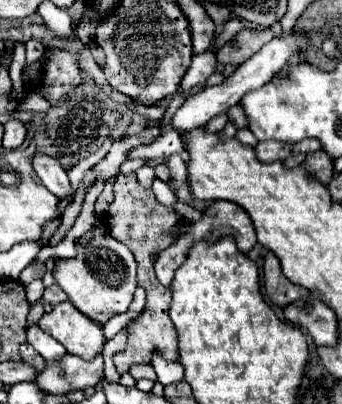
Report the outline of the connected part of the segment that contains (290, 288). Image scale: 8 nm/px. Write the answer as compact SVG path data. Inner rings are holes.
M273 252L265 254L265 266L263 266L263 278L265 278L265 292L269 300L281 308L289 306L291 302L299 300L301 296L307 296L309 290L303 286L293 284L285 274L281 272L279 258Z

